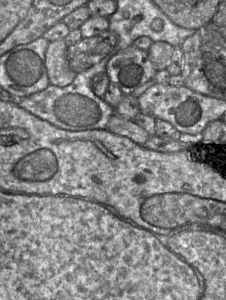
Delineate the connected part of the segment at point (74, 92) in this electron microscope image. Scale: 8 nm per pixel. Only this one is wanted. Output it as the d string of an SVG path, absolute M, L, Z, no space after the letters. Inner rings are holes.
M110 55L89 69L77 73L71 84L65 87L49 85L43 91L17 99L17 105L58 128L71 131L106 129L115 110L94 94L91 82L96 75L105 73L109 57Z

